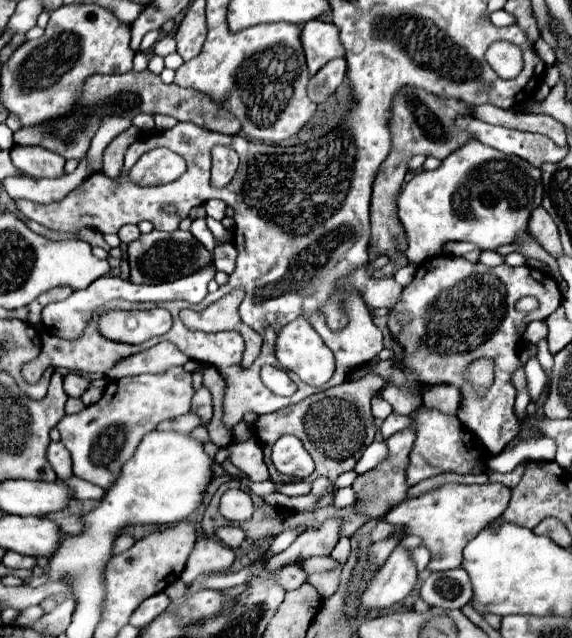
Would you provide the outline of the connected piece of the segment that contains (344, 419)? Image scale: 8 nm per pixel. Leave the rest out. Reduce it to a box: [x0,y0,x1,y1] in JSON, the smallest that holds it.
[256,374,386,483]

